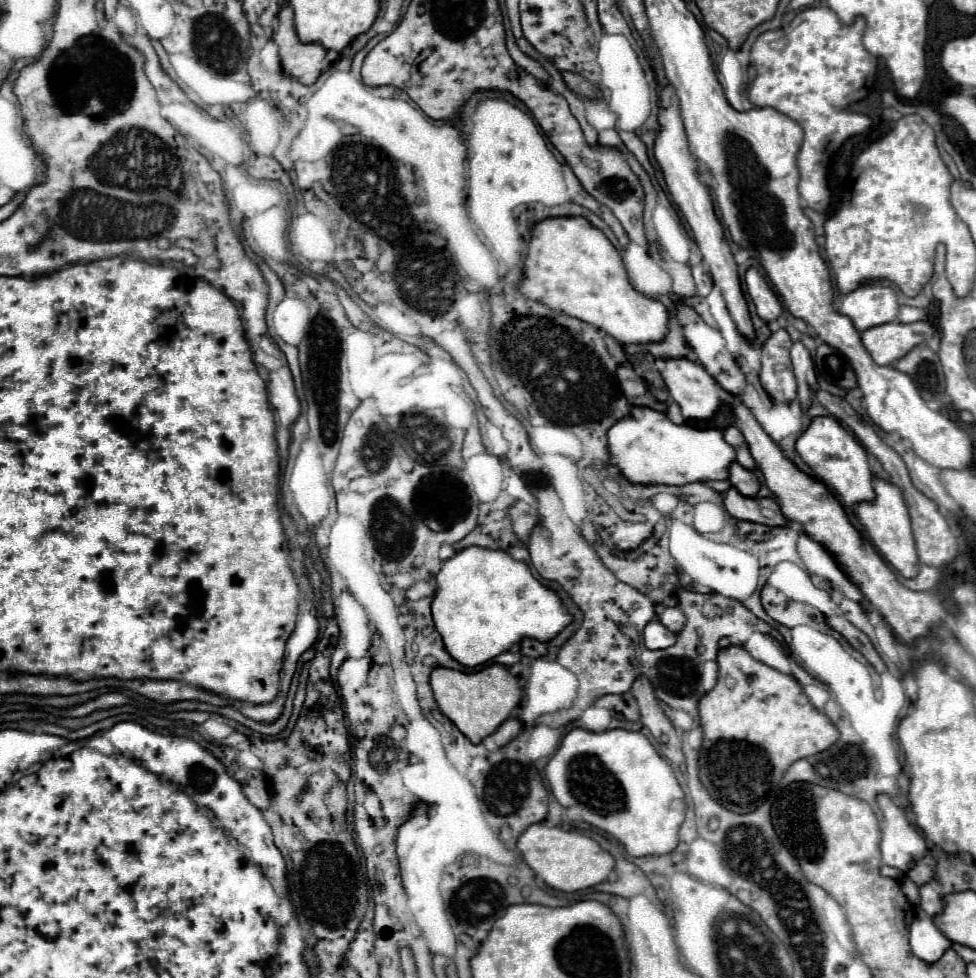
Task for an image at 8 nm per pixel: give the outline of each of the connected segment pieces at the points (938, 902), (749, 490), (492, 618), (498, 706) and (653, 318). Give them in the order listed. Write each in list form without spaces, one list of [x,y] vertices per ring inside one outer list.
[[[931,884],[921,886],[919,892],[921,892],[921,902],[919,902],[921,908],[923,908],[927,914],[937,916],[937,914],[941,912],[941,908],[943,908],[943,900],[941,900],[941,896],[933,890]]]
[[[733,462],[729,468],[729,482],[733,484],[733,488],[737,488],[747,498],[757,496],[759,492],[759,480],[755,478],[755,474],[751,470],[745,470],[737,462]]]
[[[469,546],[445,560],[435,580],[437,592],[431,604],[435,628],[451,658],[467,668],[493,660],[525,638],[549,642],[573,620],[561,596],[543,586],[523,560],[515,560],[505,550]]]
[[[491,664],[481,672],[465,674],[449,668],[435,668],[431,672],[431,688],[439,710],[473,742],[479,744],[485,736],[491,736],[513,712],[521,700],[521,688],[517,678],[501,664]]]
[[[547,218],[533,226],[525,276],[521,282],[523,296],[549,304],[555,312],[565,312],[603,328],[621,344],[649,344],[665,340],[669,332],[667,308],[649,296],[639,294],[627,278],[619,252],[609,238],[593,228],[585,218]]]

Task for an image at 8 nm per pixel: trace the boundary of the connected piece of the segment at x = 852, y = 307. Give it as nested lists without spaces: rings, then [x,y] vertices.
[[[863,284],[843,296],[839,312],[849,316],[853,320],[853,326],[863,332],[865,328],[887,324],[897,318],[897,294],[891,286]]]

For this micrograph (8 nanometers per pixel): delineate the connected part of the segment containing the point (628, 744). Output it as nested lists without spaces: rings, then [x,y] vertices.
[[[573,728],[563,736],[557,752],[545,766],[545,776],[561,806],[577,808],[587,824],[615,836],[625,846],[629,856],[669,854],[675,850],[679,826],[685,818],[685,792],[681,790],[671,766],[657,754],[653,744],[641,732],[589,732],[583,728]]]

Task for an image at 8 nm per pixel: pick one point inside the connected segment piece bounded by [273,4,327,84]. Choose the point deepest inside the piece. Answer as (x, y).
(303, 61)

